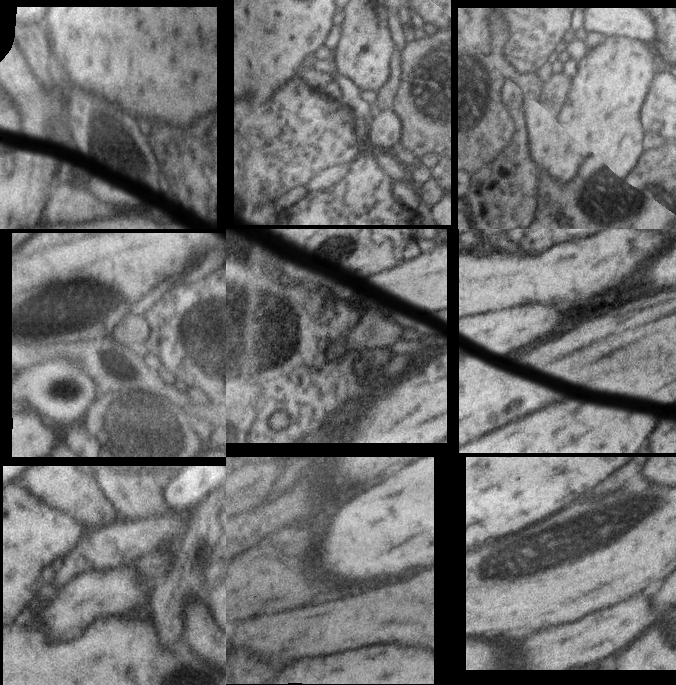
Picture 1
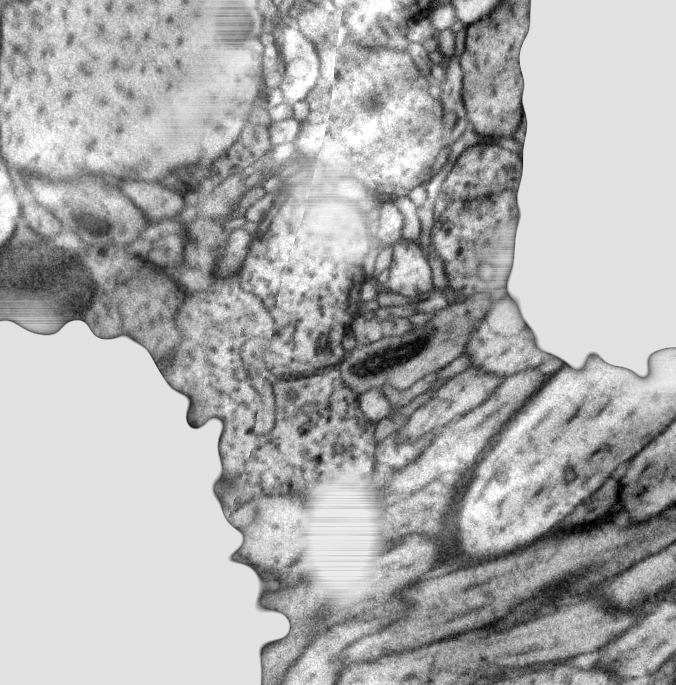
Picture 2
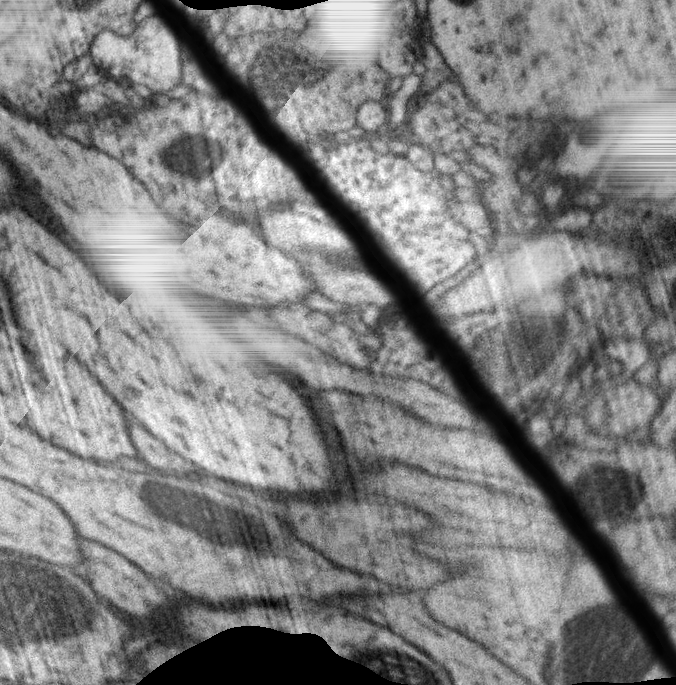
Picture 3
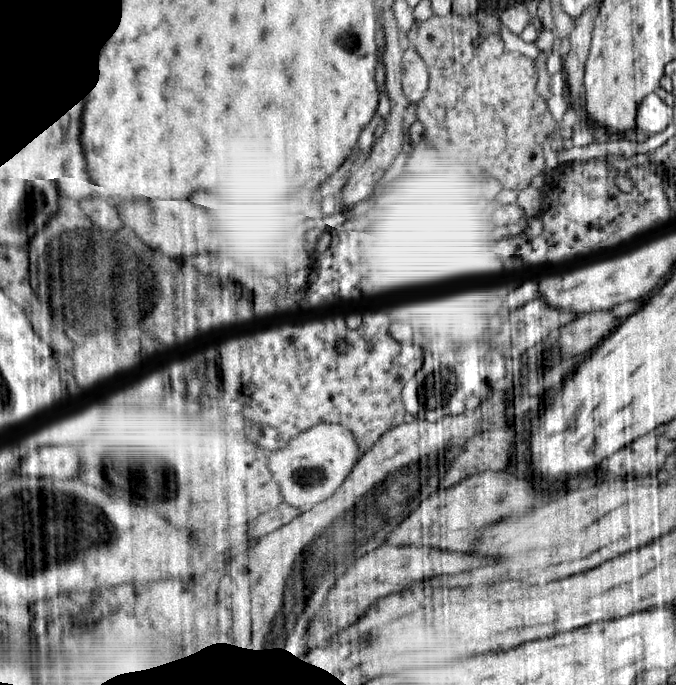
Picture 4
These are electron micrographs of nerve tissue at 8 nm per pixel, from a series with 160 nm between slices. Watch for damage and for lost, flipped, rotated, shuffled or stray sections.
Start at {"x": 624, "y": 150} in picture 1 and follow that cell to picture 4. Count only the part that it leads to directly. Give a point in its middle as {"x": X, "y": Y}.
{"x": 633, "y": 36}

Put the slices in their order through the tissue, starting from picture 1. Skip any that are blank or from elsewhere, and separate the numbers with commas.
1, 3, 2, 4

